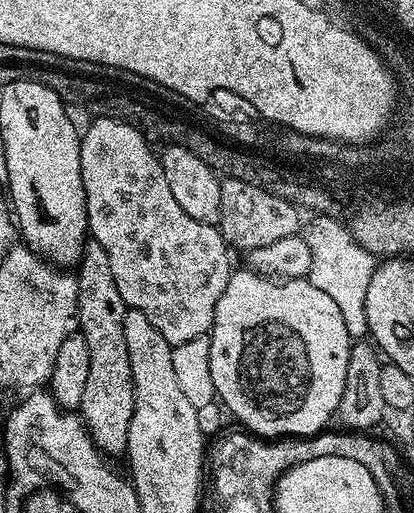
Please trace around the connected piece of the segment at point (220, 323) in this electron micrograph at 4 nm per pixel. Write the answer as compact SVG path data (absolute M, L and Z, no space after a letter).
M251 269L233 270L226 281L226 289L222 289L222 297L218 297L218 305L214 309L212 330L208 335L210 341L210 381L214 381L216 399L226 408L227 414L245 423L247 430L257 437L305 437L317 435L329 426L328 423L339 412L342 401L342 389L346 389L346 361L350 361L350 349L353 338L348 334L346 321L342 321L342 309L332 300L330 293L322 293L307 278L282 279L277 281L267 275L260 275Z

